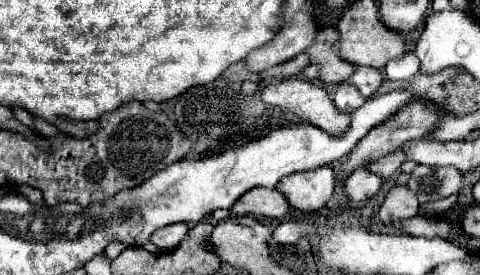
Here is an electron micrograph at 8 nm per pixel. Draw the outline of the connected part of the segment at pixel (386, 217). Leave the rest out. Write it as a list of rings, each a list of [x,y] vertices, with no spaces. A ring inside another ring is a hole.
[[[395,184],[389,194],[385,196],[385,202],[379,210],[379,218],[389,224],[397,218],[409,218],[409,216],[415,216],[419,210],[419,202],[417,202],[417,196],[407,188],[407,186],[399,186]]]

